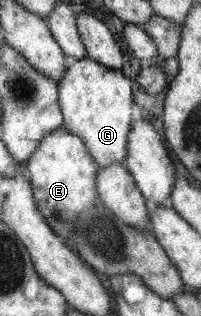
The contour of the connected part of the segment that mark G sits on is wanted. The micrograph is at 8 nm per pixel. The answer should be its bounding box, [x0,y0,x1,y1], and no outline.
[59,56,131,168]

